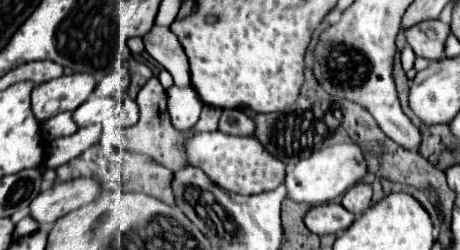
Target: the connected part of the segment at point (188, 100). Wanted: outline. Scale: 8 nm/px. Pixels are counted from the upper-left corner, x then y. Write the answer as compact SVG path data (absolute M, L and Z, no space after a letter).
M187 84L185 88L181 86L171 86L167 90L167 110L171 114L171 122L179 130L191 128L199 120L199 112L203 108L201 98L197 92Z

